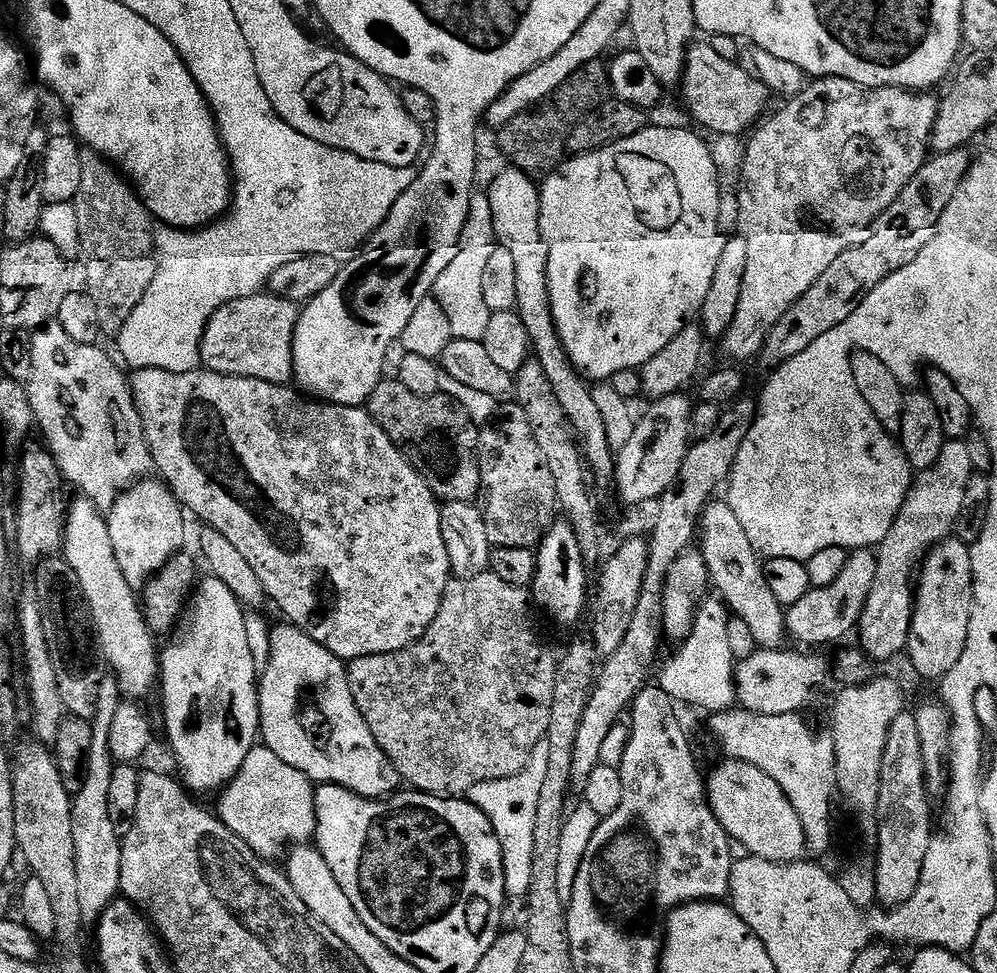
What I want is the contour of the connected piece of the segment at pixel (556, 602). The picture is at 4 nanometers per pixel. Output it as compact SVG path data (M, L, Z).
M558 522L538 546L535 591L540 591L544 608L560 624L576 624L584 616L588 604L588 568L584 565L582 543L571 523Z

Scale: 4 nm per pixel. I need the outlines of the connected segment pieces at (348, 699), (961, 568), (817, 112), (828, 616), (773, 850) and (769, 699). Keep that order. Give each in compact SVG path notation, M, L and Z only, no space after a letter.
M291 622L271 629L270 640L271 636L274 660L268 684L260 684L263 743L286 766L294 766L317 785L337 784L373 798L393 795L401 787L402 777L356 704L349 665Z
M949 538L933 547L922 565L918 591L914 596L912 638L907 655L920 676L943 681L963 661L968 651L968 637L976 614L976 579L972 565L972 548L957 538Z
M828 78L813 79L785 103L788 105L781 112L769 115L747 137L740 193L736 196L736 232L744 247L740 293L734 322L730 322L722 338L725 354L736 360L759 357L778 318L818 282L826 266L848 247L850 238L868 228L906 190L906 182L922 170L930 155L936 111L940 109L937 97L907 88L857 87L843 92L835 86L840 87Z
M857 548L848 559L846 570L828 588L815 588L808 592L802 602L790 609L786 616L786 626L790 636L804 644L836 644L855 633L860 626L864 607L880 577L881 561L871 548Z
M725 759L724 766L713 770L712 776L707 777L706 787L708 790L708 804L711 805L720 824L737 845L745 849L747 855L757 856L766 862L793 864L796 861L803 861L808 851L808 838L804 833L804 823L794 810L790 798L782 790L770 774L762 774L758 766L750 766L745 760Z
M783 647L759 650L753 657L739 661L734 672L738 700L747 711L758 714L800 714L807 704L816 700L816 695L824 688L830 678L830 664L820 656L807 656L804 652L784 652Z

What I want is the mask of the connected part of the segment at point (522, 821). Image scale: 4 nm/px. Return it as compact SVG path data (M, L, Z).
M529 770L518 776L482 782L466 797L483 810L496 828L504 850L504 877L513 897L524 898L532 891L532 875L536 870L536 823L544 775L543 771Z

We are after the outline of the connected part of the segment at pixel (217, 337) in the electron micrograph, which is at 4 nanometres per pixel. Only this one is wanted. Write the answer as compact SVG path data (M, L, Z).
M257 294L226 302L210 318L204 331L200 359L209 372L258 378L287 385L293 379L292 343L301 309L294 302L271 294Z

